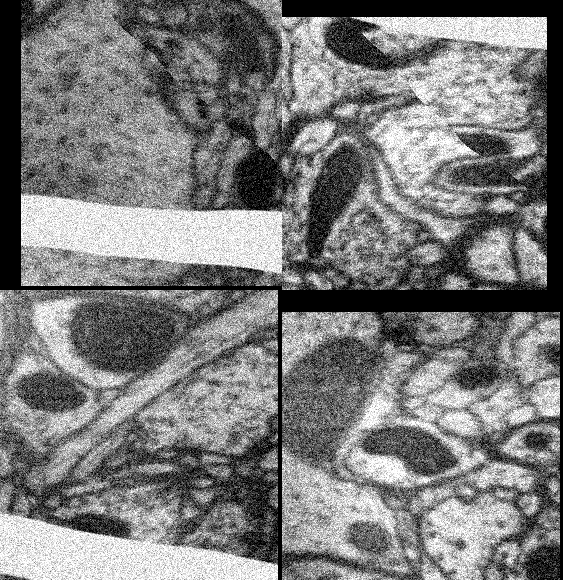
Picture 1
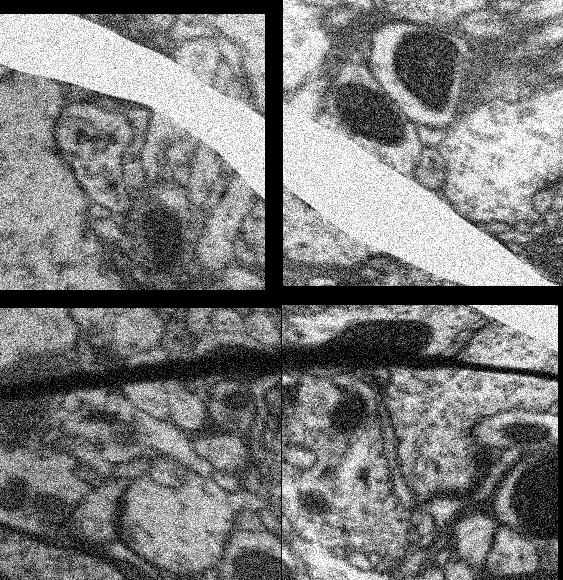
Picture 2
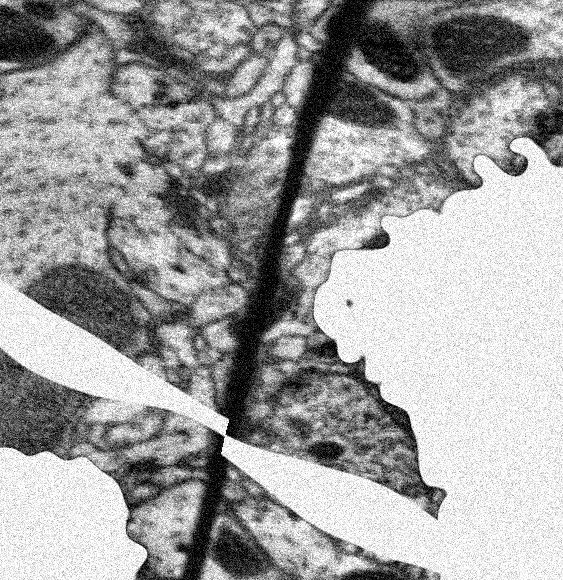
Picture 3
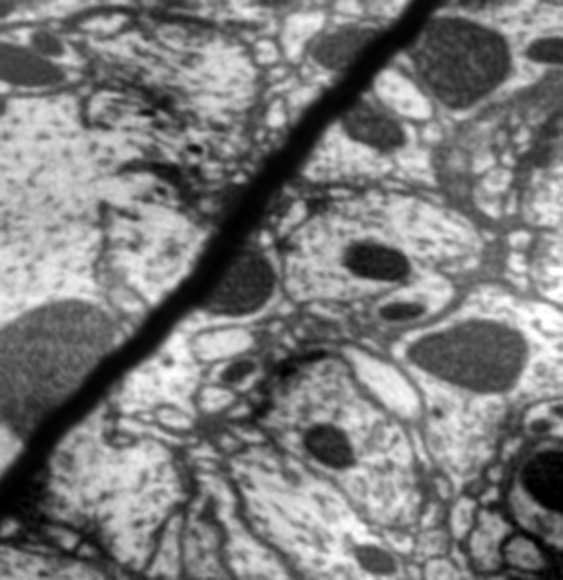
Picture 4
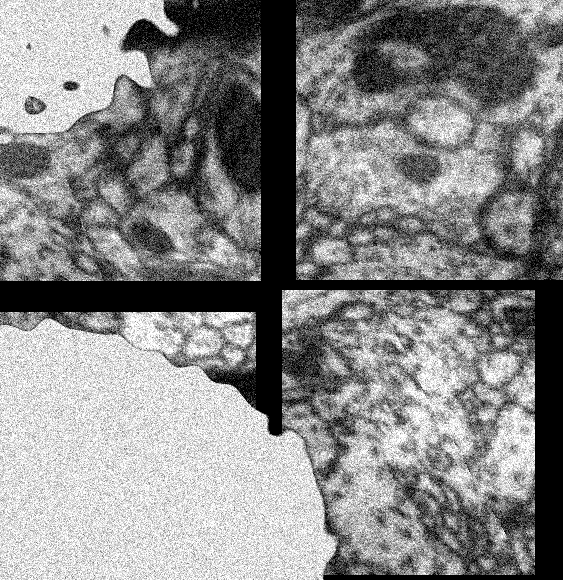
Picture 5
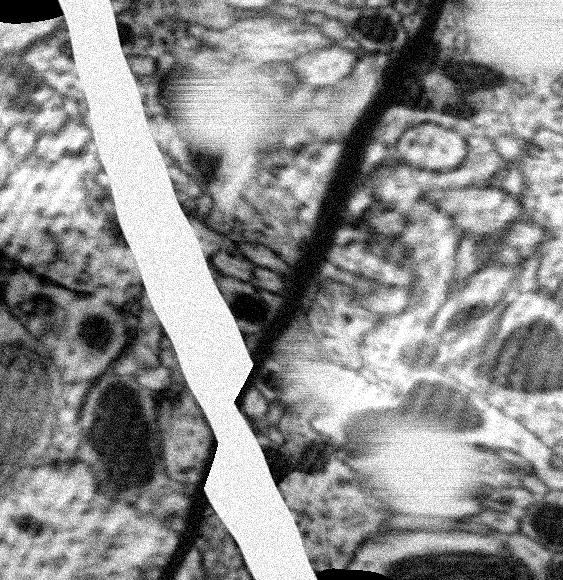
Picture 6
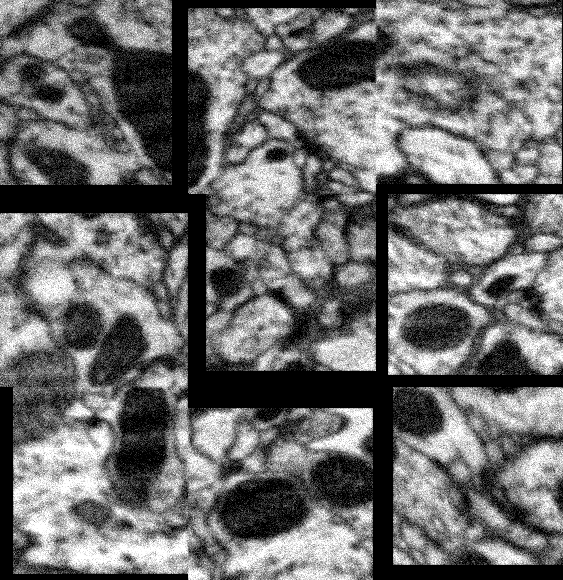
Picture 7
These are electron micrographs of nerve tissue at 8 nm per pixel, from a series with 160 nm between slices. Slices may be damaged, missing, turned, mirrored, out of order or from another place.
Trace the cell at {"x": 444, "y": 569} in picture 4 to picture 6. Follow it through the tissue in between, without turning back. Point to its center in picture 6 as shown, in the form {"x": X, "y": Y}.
{"x": 537, "y": 557}

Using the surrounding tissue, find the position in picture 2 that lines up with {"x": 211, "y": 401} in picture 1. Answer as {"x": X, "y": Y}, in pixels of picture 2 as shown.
{"x": 505, "y": 164}

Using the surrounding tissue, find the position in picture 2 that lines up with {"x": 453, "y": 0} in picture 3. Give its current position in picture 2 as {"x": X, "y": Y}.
{"x": 468, "y": 30}

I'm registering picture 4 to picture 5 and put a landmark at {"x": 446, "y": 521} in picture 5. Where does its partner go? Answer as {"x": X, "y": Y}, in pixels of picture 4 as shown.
{"x": 224, "y": 207}

